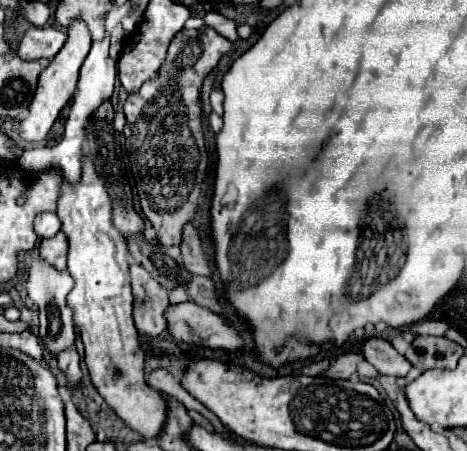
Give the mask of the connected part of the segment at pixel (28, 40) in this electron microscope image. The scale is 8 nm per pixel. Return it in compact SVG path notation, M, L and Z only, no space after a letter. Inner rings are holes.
M46 25L46 27L30 27L24 37L18 41L18 57L24 61L34 61L34 59L52 59L62 45L66 43L66 33L64 29Z

